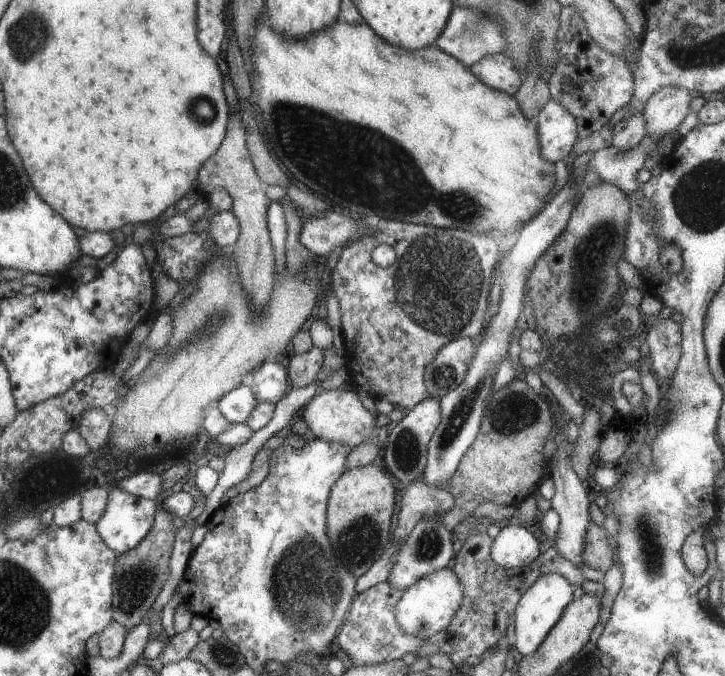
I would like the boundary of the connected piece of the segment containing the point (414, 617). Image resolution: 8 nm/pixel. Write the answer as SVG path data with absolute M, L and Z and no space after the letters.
M451 566L431 570L425 576L419 576L417 580L409 583L405 592L401 593L401 598L395 607L395 620L401 632L409 636L417 636L419 640L425 642L453 620L453 614L461 606L463 595L463 586L457 580Z

